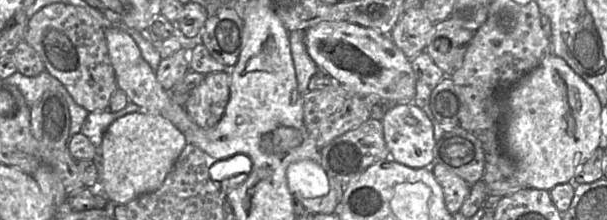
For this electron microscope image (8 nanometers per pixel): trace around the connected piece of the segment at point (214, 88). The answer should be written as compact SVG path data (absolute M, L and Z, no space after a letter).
M215 72L190 92L185 109L198 126L210 129L222 119L230 99L230 83L231 73Z

